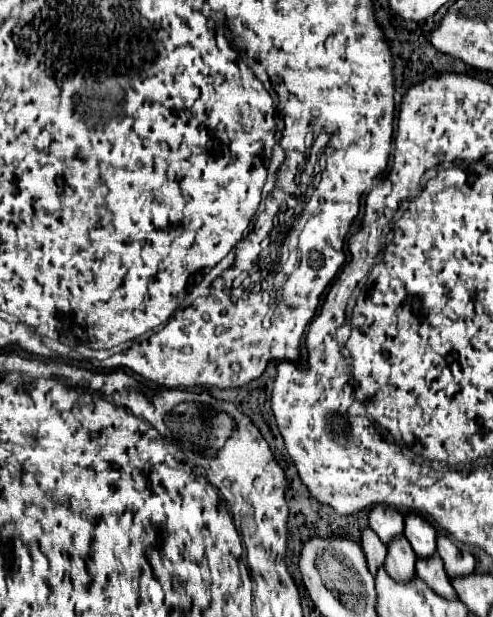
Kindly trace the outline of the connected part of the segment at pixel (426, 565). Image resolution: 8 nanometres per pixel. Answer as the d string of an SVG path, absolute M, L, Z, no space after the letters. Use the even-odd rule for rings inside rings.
M431 555L427 559L417 559L415 573L419 579L423 579L439 597L443 599L457 599L455 589L449 583L449 577L443 569L443 561L437 555Z

